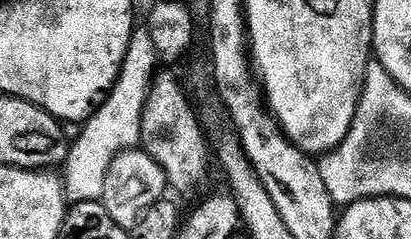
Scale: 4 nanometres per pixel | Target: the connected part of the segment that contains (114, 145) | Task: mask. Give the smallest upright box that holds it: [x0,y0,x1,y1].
[63,30,159,204]

